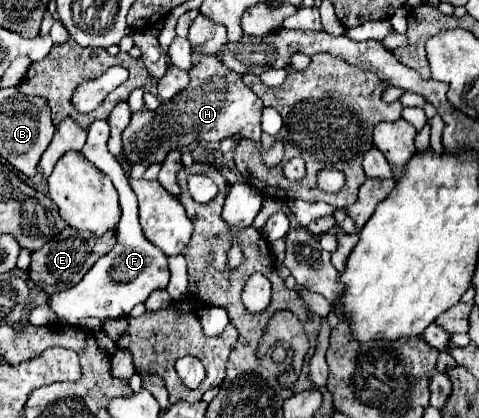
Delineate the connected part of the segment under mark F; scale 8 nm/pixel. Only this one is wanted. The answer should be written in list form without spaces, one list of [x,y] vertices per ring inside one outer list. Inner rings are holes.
[[[93,121],[91,127],[87,129],[83,155],[87,161],[91,161],[99,171],[103,171],[113,181],[119,193],[123,215],[117,225],[115,247],[107,255],[103,255],[75,287],[61,291],[49,299],[51,309],[61,317],[61,321],[67,321],[69,325],[77,325],[79,319],[83,317],[99,317],[99,319],[119,319],[121,315],[125,317],[137,303],[145,303],[153,291],[167,289],[167,283],[169,283],[167,255],[159,247],[155,247],[151,241],[147,241],[147,237],[143,235],[139,225],[137,197],[129,185],[127,175],[123,173],[123,167],[109,153],[107,139],[109,139],[107,121]]]

